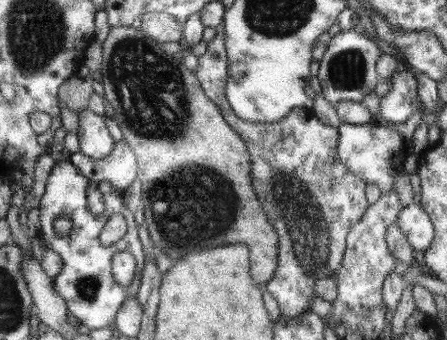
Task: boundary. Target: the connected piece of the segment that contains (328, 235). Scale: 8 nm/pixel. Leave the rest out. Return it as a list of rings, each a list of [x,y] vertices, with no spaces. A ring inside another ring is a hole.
[[[224,22],[216,30],[216,36],[207,44],[206,52],[198,57],[198,67],[194,73],[207,93],[207,97],[212,103],[218,104],[220,111],[224,110],[224,114],[228,114],[228,122],[232,122],[232,126],[236,126],[236,130],[240,130],[240,134],[248,138],[248,146],[252,146],[251,178],[256,178],[256,190],[260,190],[260,198],[264,198],[264,210],[272,214],[272,222],[276,222],[276,230],[280,230],[279,242],[284,242],[284,250],[279,250],[280,274],[276,274],[276,278],[272,277],[272,280],[267,282],[267,290],[278,303],[281,320],[288,322],[308,312],[310,309],[308,302],[312,296],[315,296],[314,284],[322,278],[334,277],[336,270],[340,269],[346,251],[347,234],[370,208],[366,195],[367,183],[344,166],[338,154],[338,129],[326,126],[326,132],[324,132],[320,128],[320,122],[314,120],[314,114],[312,114],[312,136],[310,136],[310,114],[307,108],[296,108],[288,117],[274,123],[245,122],[232,111],[226,95],[230,67]]]

